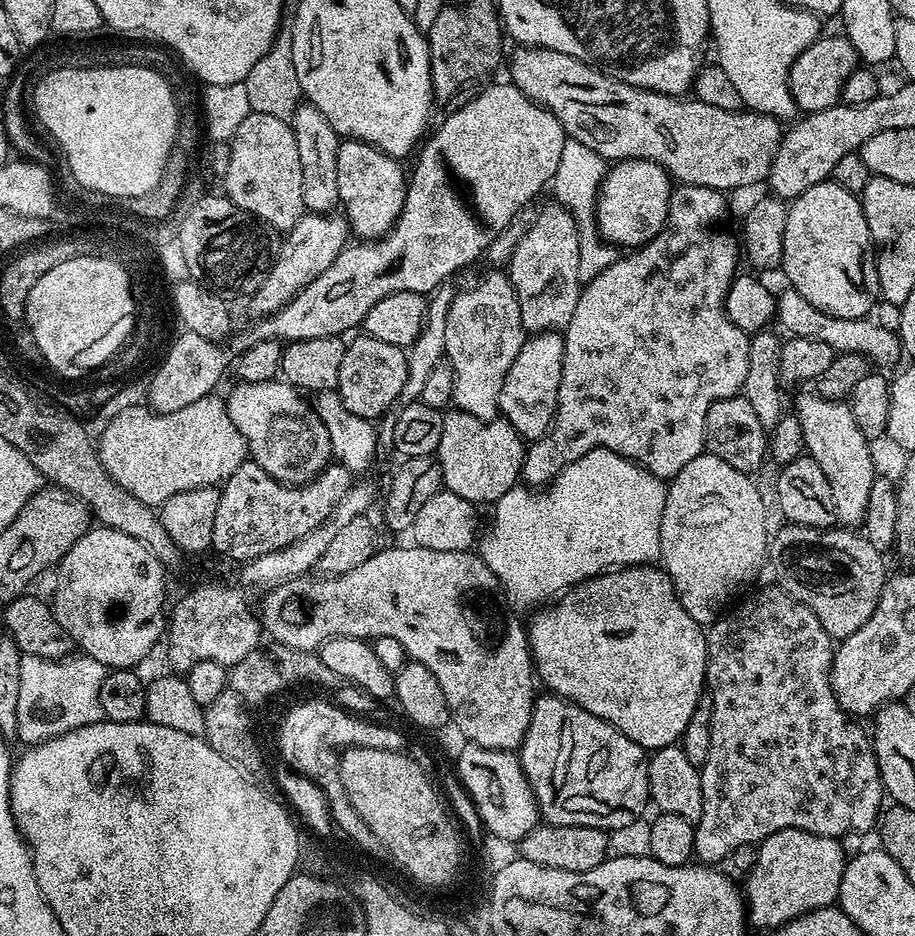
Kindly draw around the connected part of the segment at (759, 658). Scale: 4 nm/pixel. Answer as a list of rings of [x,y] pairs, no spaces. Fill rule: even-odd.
[[[779,586],[764,588],[756,592],[741,608],[733,607],[727,614],[712,621],[707,629],[708,657],[706,658],[706,694],[712,699],[712,721],[710,722],[710,754],[706,754],[706,762],[700,768],[702,782],[702,818],[695,821],[694,856],[697,861],[709,866],[719,865],[721,860],[730,854],[730,850],[738,850],[738,846],[747,844],[756,846],[770,834],[787,828],[797,828],[813,832],[819,836],[844,838],[847,832],[868,832],[877,827],[886,804],[884,783],[878,770],[876,755],[872,749],[872,738],[867,731],[859,728],[857,721],[842,710],[838,698],[832,689],[832,653],[834,641],[822,630],[822,622],[814,618],[814,610],[810,610],[800,600]]]

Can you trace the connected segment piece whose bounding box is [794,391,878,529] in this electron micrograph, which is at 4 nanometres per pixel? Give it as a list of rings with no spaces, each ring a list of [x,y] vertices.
[[[815,391],[812,392],[802,393],[794,408],[795,415],[802,422],[804,447],[807,455],[818,462],[818,466],[822,466],[826,482],[830,482],[837,521],[843,527],[855,529],[864,523],[870,486],[874,486],[878,475],[876,464],[872,461],[873,445],[862,434],[862,430],[858,430],[858,422],[854,422],[851,406],[845,401],[827,400]]]

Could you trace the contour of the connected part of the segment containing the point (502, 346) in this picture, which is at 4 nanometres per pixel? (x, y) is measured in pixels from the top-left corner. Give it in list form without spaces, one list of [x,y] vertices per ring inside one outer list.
[[[488,270],[484,277],[481,278],[477,284],[469,286],[465,292],[457,291],[452,297],[452,305],[448,311],[448,317],[446,318],[446,350],[444,351],[446,357],[446,363],[452,367],[452,372],[456,377],[454,378],[454,390],[452,391],[452,404],[457,409],[466,414],[470,414],[475,420],[481,422],[487,422],[497,415],[498,409],[496,403],[498,402],[498,394],[502,394],[502,382],[506,378],[506,374],[510,370],[510,366],[514,366],[514,358],[518,358],[518,350],[522,350],[524,341],[526,339],[526,333],[522,326],[522,314],[520,313],[520,307],[518,306],[518,298],[516,297],[516,291],[510,281],[508,281],[507,275],[500,270]]]

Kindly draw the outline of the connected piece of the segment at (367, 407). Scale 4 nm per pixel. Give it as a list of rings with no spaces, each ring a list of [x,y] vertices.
[[[356,335],[351,337],[352,341],[349,339],[345,343],[335,391],[340,393],[342,406],[346,406],[350,414],[358,414],[358,418],[376,422],[379,421],[379,416],[384,416],[392,407],[397,407],[408,373],[408,353],[405,349],[390,346],[390,342],[381,342],[373,336]]]

